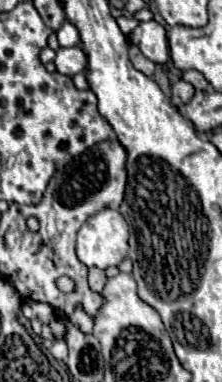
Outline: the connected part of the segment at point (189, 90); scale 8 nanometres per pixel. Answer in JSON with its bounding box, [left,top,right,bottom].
[173,79,195,103]

